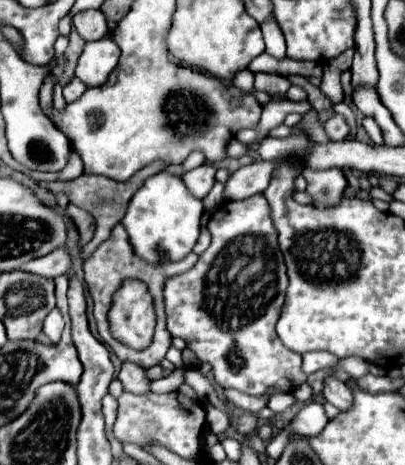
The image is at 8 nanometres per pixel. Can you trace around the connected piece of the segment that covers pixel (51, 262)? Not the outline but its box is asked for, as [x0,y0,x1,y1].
[22,247,70,277]

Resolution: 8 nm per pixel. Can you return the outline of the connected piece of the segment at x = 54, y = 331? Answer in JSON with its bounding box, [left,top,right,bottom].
[44,309,64,343]

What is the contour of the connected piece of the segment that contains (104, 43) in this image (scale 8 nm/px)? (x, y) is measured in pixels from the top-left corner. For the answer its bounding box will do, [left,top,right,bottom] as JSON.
[76,35,120,87]

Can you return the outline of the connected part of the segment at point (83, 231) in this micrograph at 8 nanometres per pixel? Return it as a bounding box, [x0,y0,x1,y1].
[66,203,96,247]

